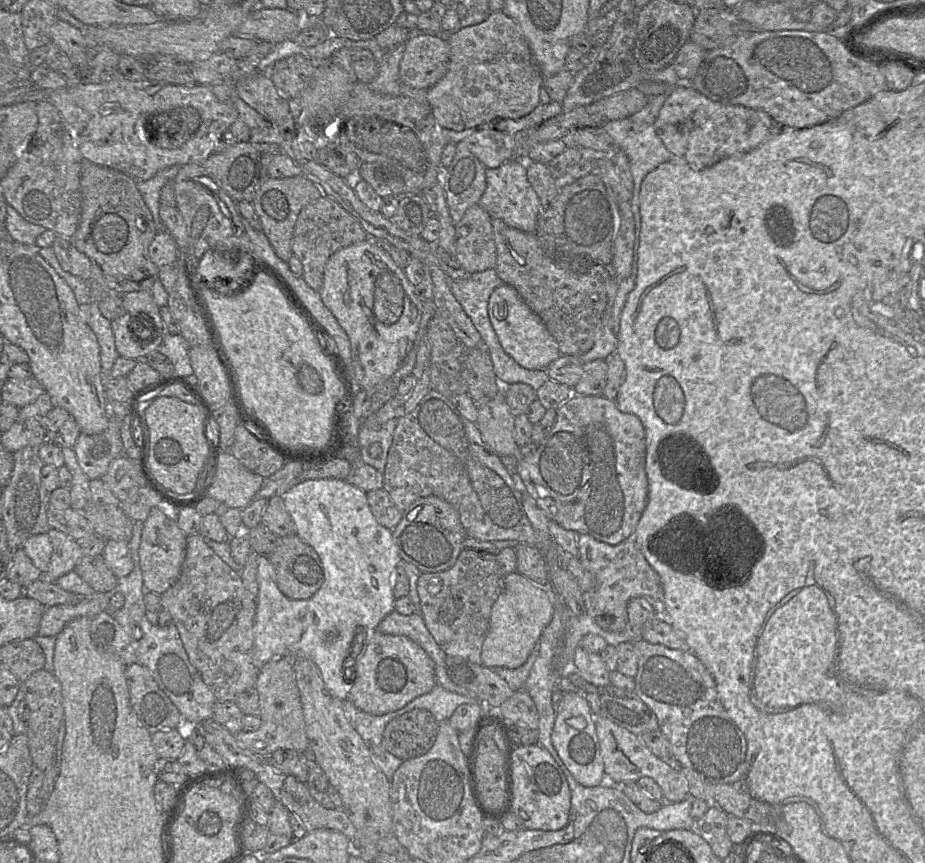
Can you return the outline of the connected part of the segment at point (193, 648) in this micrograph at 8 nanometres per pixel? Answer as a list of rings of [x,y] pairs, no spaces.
[[[202,535],[187,536],[186,556],[180,576],[160,599],[163,610],[170,614],[172,623],[178,629],[189,662],[200,673],[216,701],[234,702],[239,694],[255,687],[259,672],[252,659],[256,599],[243,586],[240,573],[233,571],[216,555]]]

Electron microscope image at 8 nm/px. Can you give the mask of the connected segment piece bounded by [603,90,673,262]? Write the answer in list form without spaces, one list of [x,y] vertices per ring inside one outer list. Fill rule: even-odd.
[[[666,90],[663,94],[649,99],[647,105],[635,114],[620,119],[607,122],[603,128],[615,140],[618,147],[625,152],[630,162],[630,170],[633,177],[634,188],[632,192],[631,209],[634,216],[635,233],[636,233],[636,262],[638,261],[638,248],[640,243],[641,214],[639,205],[639,193],[641,184],[645,176],[654,170],[657,166],[673,159],[672,153],[665,147],[662,140],[655,131],[655,121],[659,112],[671,91]]]

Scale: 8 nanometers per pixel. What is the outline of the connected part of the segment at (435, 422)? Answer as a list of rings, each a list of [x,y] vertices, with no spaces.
[[[434,389],[423,397],[419,404],[407,415],[401,417],[397,421],[397,426],[393,433],[393,439],[388,451],[385,469],[383,472],[383,487],[389,494],[391,501],[400,510],[404,511],[414,501],[419,498],[428,496],[439,497],[450,503],[459,513],[461,524],[465,530],[467,537],[475,538],[481,541],[496,541],[496,540],[514,540],[519,544],[528,544],[537,549],[542,549],[542,538],[533,529],[523,507],[523,492],[517,489],[517,482],[514,480],[511,473],[505,468],[497,455],[482,439],[481,433],[475,423],[466,419],[441,393]]]

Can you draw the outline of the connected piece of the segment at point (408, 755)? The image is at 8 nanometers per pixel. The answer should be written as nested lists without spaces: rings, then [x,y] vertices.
[[[413,709],[391,720],[383,732],[384,748],[402,761],[426,754],[434,745],[439,722],[428,710]]]

